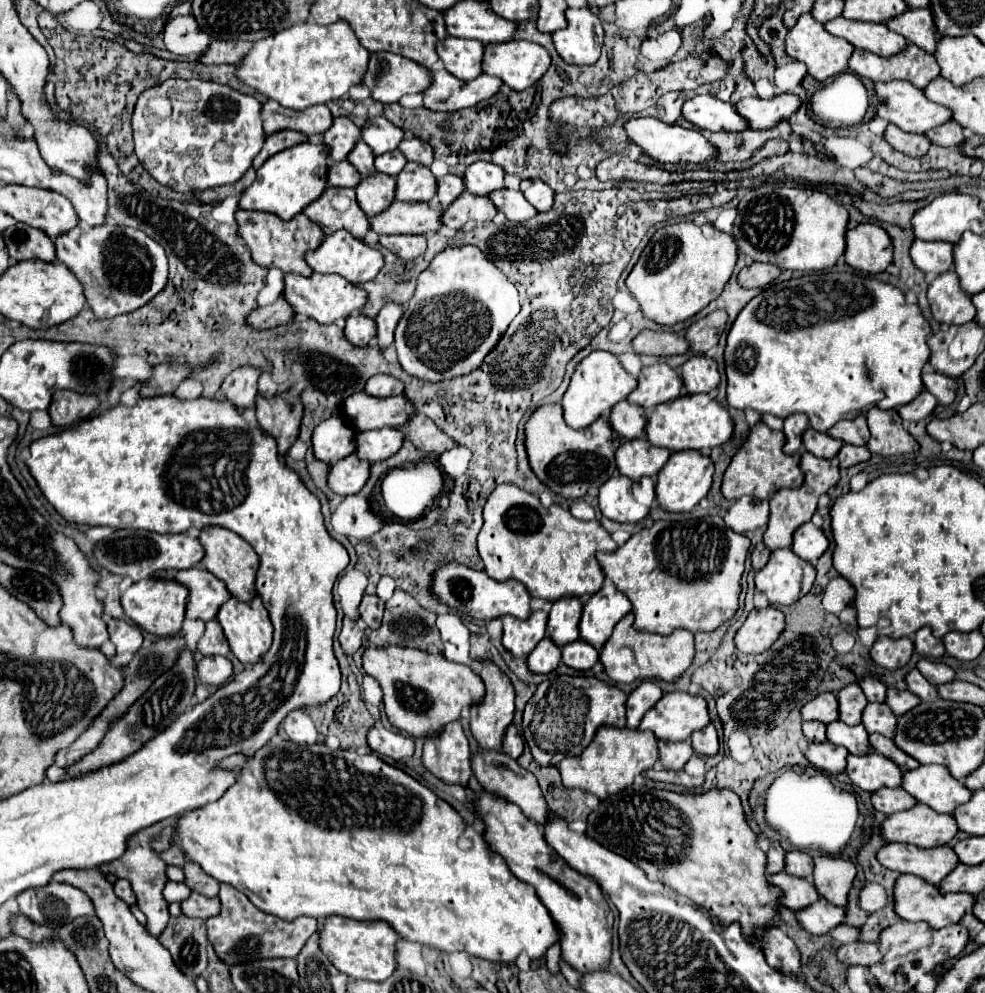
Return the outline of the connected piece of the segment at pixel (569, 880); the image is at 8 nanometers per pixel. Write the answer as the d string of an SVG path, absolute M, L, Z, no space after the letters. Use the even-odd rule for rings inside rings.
M488 792L476 794L476 798L478 814L482 816L486 826L484 840L506 860L508 868L518 880L534 886L540 902L548 908L560 932L562 958L578 972L592 972L608 966L614 914L600 886L592 878L572 870L544 840L542 830L536 828L536 824L532 824L532 820L528 820L520 812L520 808L516 808L516 804L498 800L498 796L492 796Z

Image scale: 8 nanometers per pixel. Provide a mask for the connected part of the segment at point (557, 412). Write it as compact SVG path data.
M548 404L534 410L526 422L526 450L534 474L556 494L564 494L570 500L582 498L590 486L600 486L608 478L616 476L618 468L614 452L620 440L606 418L594 420L588 428L568 428L562 416L562 404Z

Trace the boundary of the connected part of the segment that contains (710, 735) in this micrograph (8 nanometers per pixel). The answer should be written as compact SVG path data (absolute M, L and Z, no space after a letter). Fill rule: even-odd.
M708 724L706 728L692 732L690 742L692 742L692 748L696 754L714 756L718 752L718 736L716 736L714 724Z

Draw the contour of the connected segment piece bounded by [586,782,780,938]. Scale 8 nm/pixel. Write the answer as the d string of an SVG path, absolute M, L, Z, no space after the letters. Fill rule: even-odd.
M636 782L620 796L608 796L588 816L586 834L608 850L628 858L640 866L650 880L664 882L678 894L688 896L694 904L706 908L720 924L738 922L746 938L754 936L756 928L772 924L776 916L780 892L766 880L766 854L756 846L756 834L750 830L740 798L732 790L708 790L702 794L680 794Z

